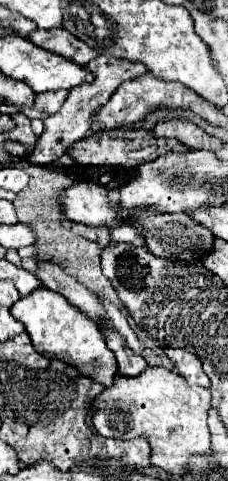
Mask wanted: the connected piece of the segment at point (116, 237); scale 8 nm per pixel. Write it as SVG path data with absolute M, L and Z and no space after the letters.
M122 223L114 229L110 229L110 243L132 243L138 247L144 247L146 241L144 237L136 237L136 233L132 233L132 225L130 223Z

